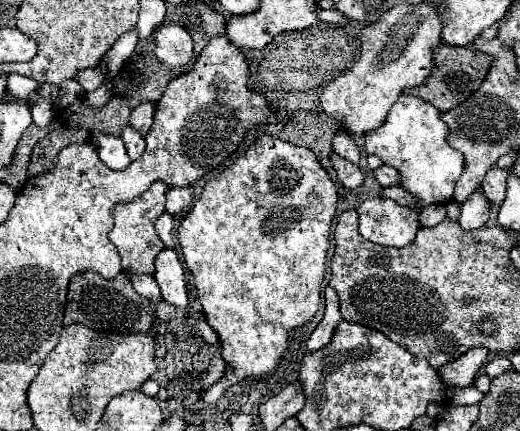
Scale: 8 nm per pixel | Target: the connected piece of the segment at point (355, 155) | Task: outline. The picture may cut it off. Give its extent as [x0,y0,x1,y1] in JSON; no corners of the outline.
[334,134,360,164]

